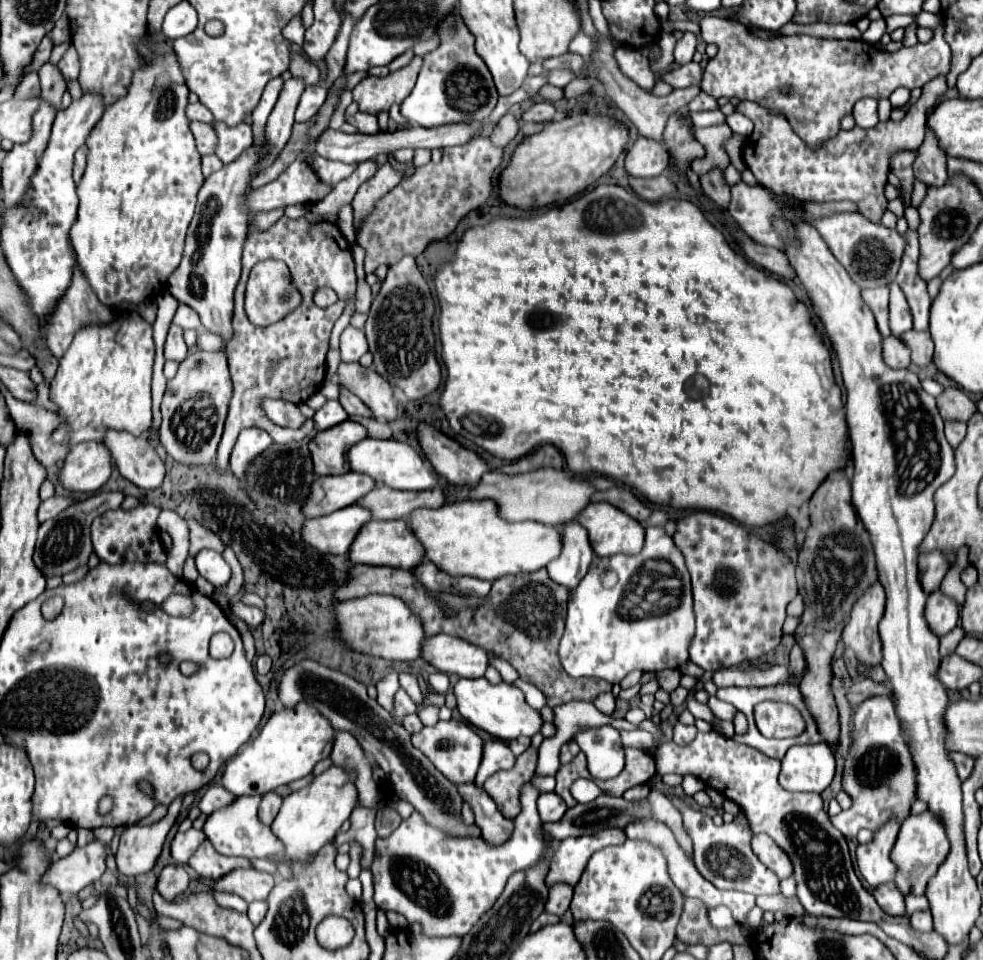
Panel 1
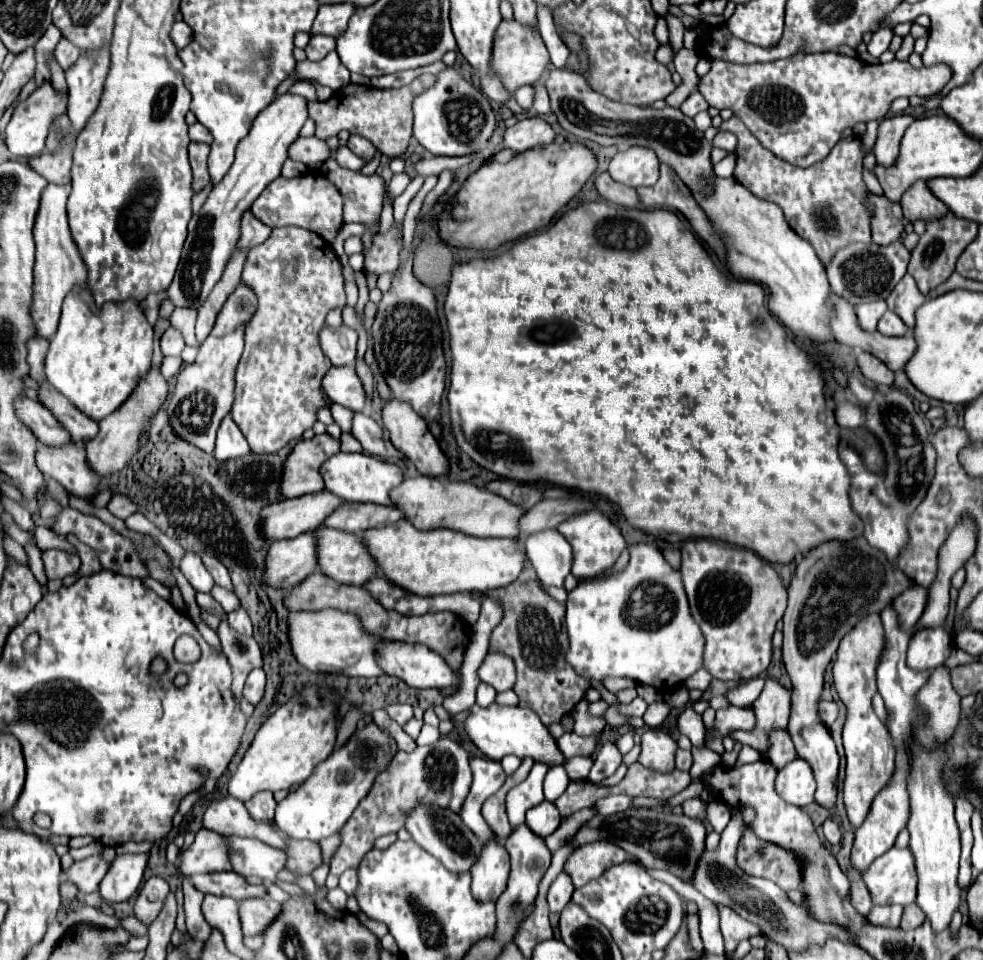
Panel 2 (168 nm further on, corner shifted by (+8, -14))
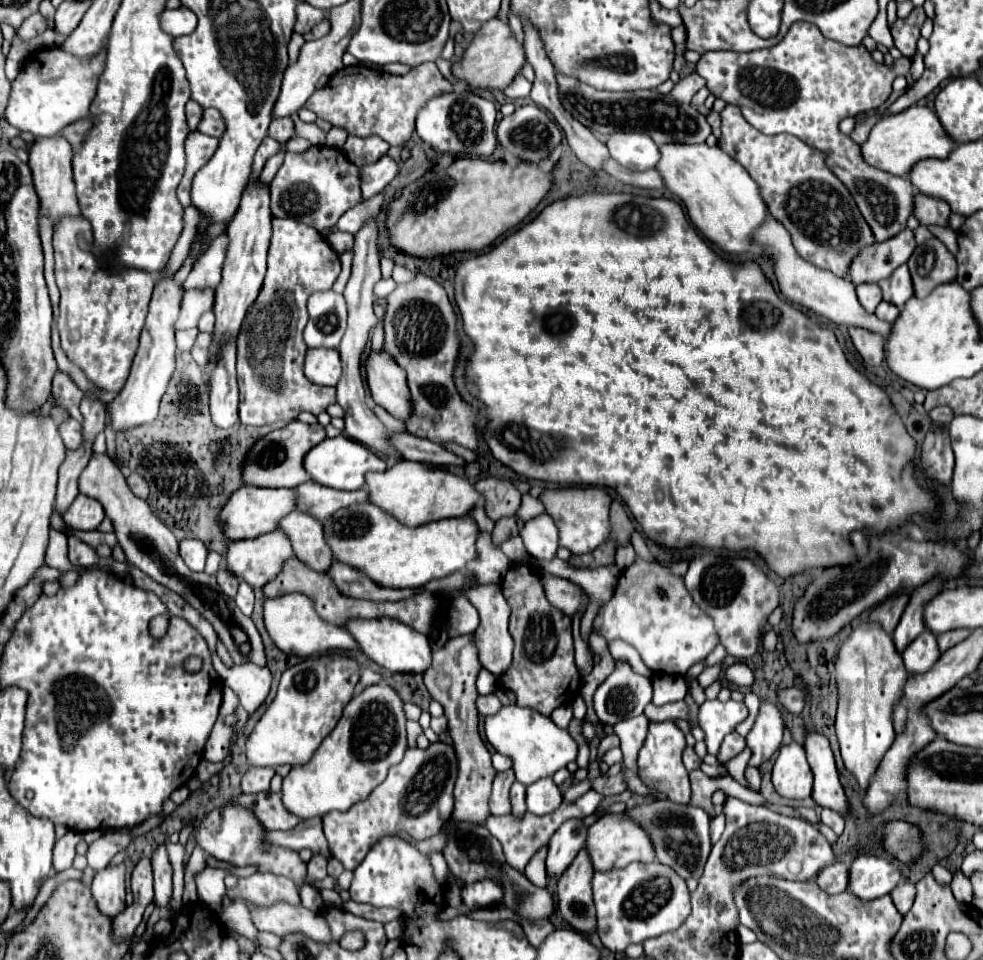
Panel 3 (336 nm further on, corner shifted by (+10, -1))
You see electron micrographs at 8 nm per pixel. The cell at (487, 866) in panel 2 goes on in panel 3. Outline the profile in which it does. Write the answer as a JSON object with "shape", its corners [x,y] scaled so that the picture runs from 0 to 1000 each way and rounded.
{"shape":[[[498,916],[480,920],[480,922],[472,922],[470,939],[476,947],[494,947],[498,943],[509,943],[511,926]]]}

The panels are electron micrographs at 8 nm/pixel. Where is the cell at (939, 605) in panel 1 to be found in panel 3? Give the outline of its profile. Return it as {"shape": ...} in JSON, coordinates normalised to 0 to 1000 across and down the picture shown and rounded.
{"shape":[[[940,657],[920,676],[918,686],[924,701],[938,701],[938,699],[944,699],[954,689],[954,682],[956,678],[952,672],[952,661],[946,657]]]}

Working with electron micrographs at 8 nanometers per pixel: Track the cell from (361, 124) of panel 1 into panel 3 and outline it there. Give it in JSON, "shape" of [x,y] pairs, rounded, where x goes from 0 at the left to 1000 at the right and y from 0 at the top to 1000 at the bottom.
{"shape":[[[356,141],[352,151],[350,151],[350,161],[364,174],[370,174],[372,170],[380,170],[385,168],[389,161],[393,161],[395,157],[395,149],[387,143],[360,143]]]}

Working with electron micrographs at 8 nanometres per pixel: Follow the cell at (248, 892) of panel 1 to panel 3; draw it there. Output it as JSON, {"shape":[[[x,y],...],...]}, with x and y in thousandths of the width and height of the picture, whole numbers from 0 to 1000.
{"shape":[[[281,941],[277,945],[260,945],[256,949],[256,959],[264,970],[275,970],[283,976],[297,972],[307,972],[321,982],[336,982],[336,966],[328,951],[319,951],[309,945],[299,945],[293,941]]]}

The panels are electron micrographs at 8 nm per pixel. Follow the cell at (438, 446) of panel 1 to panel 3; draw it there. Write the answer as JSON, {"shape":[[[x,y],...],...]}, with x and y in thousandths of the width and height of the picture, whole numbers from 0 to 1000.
{"shape":[[[376,366],[372,374],[372,397],[378,416],[403,436],[413,439],[417,432],[417,407],[413,386],[393,370],[393,366]]]}

